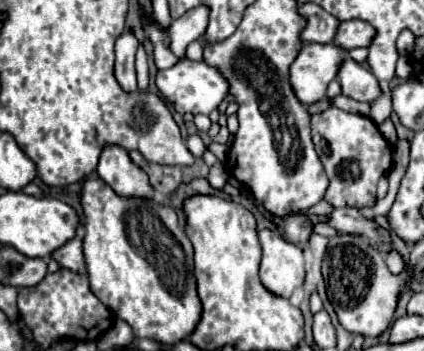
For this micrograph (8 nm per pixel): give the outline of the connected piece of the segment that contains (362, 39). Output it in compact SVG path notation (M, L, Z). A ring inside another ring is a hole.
M351 19L351 21L341 21L335 33L335 45L339 45L345 51L351 51L355 47L369 47L371 39L375 35L375 29L359 19Z

